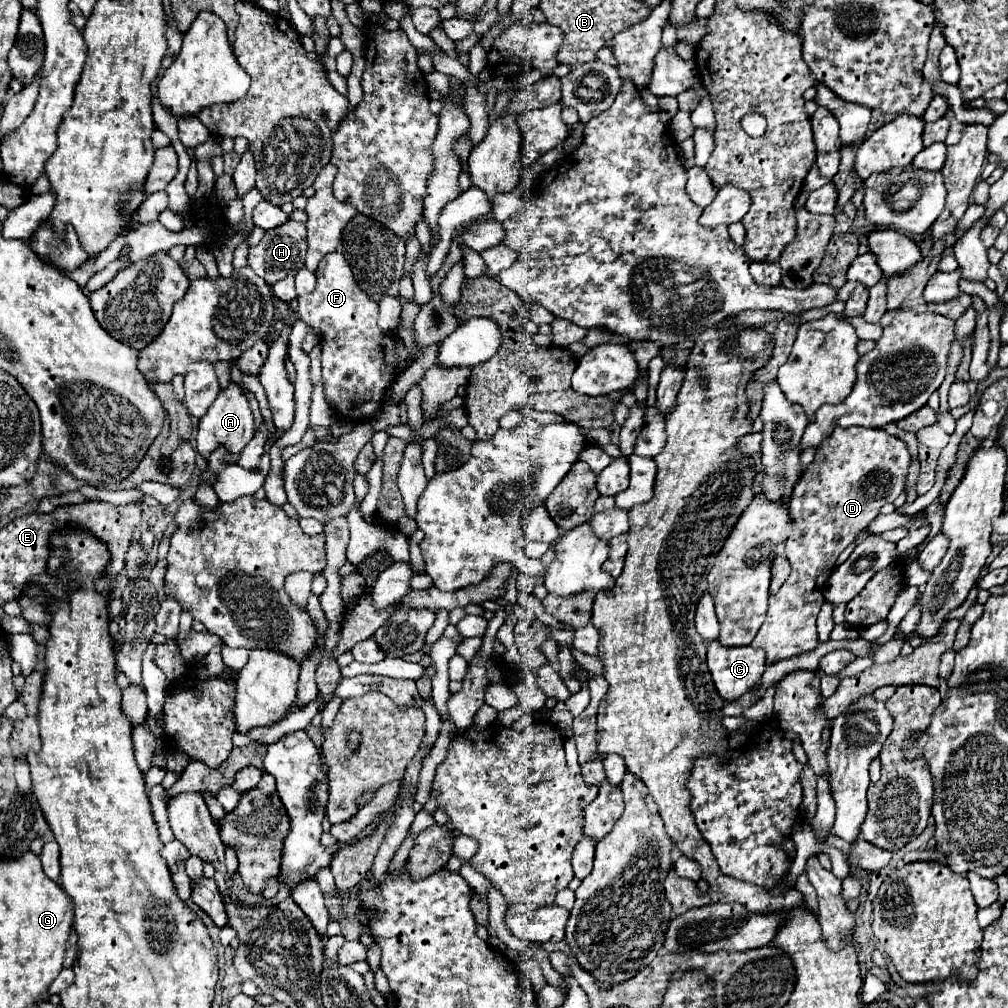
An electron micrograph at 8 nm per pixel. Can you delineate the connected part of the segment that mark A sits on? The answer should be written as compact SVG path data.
M230 381L230 385L226 389L220 389L220 393L218 393L216 401L210 405L206 417L202 417L202 421L198 423L198 437L196 437L198 447L196 449L204 457L208 457L216 445L226 445L228 451L232 453L232 461L238 461L240 451L252 441L252 437L254 437L254 415L252 415L248 397L238 383Z

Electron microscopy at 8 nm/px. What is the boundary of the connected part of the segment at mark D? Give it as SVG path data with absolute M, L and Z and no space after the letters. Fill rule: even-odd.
M838 427L818 445L814 461L802 473L790 497L794 533L786 541L786 557L792 573L780 591L770 595L766 621L752 641L752 647L764 649L766 665L818 647L816 615L824 603L826 579L834 571L838 555L878 515L880 507L902 493L908 467L910 453L906 443L884 429Z

